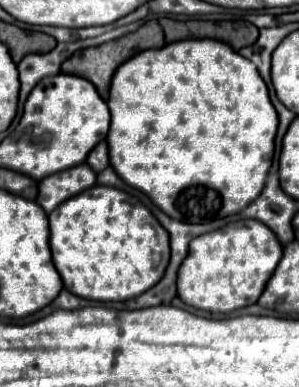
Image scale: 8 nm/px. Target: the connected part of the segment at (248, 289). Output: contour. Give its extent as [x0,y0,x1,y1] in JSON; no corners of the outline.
[178,221,282,313]

